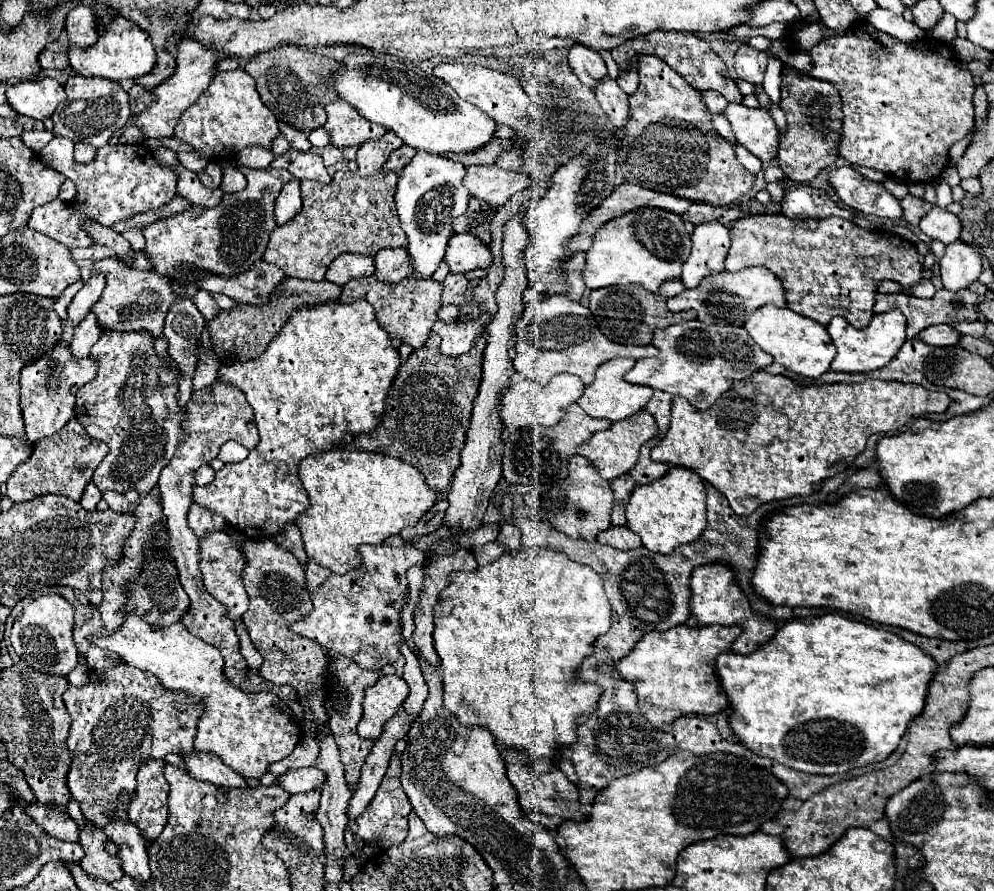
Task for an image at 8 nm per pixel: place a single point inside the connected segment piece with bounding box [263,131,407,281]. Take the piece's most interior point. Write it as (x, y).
(357, 215)

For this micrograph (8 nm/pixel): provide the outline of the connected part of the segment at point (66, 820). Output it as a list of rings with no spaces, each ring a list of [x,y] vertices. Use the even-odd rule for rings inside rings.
[[[39,803],[29,805],[25,811],[41,829],[45,829],[47,835],[59,841],[71,841],[71,843],[79,841],[79,829],[67,813],[61,813],[51,805],[39,805]]]

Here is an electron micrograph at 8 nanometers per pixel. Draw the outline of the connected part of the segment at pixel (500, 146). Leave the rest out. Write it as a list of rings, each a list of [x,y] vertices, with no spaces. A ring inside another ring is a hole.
[[[491,139],[483,149],[475,149],[475,153],[445,153],[449,159],[455,159],[469,165],[491,165],[503,151],[509,151],[513,145],[511,139]]]

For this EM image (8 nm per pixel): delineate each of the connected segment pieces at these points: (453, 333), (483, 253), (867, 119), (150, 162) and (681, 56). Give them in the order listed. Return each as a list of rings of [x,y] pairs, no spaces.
[[[481,315],[477,321],[469,323],[443,323],[437,321],[433,331],[441,337],[441,351],[449,357],[459,357],[473,347],[473,341],[481,333],[481,325],[489,319],[489,315]]]
[[[453,235],[447,245],[445,263],[451,273],[467,273],[471,269],[487,269],[491,263],[491,251],[473,235]]]
[[[805,21],[791,23],[785,35],[785,43],[791,53],[807,53],[811,57],[811,69],[805,75],[829,81],[843,99],[845,117],[841,139],[837,141],[839,157],[849,161],[851,165],[883,171],[885,175],[891,175],[901,183],[929,183],[939,179],[949,163],[949,147],[955,141],[963,139],[975,125],[973,73],[961,69],[955,53],[939,43],[907,43],[875,29],[869,23],[859,23],[853,29],[845,31],[831,31],[831,35],[817,43],[813,49],[799,49],[793,33],[803,25]]]
[[[55,137],[39,151],[39,159],[59,173],[65,173],[77,187],[75,199],[69,203],[49,201],[31,213],[29,227],[67,247],[89,247],[93,240],[83,229],[83,221],[95,221],[103,227],[111,227],[117,221],[129,219],[137,213],[155,211],[167,205],[175,195],[175,173],[161,167],[145,145],[105,145],[89,165],[79,165],[73,159],[73,143],[67,137]]]
[[[654,31],[649,33],[647,37],[635,37],[635,39],[631,39],[631,41],[625,41],[623,45],[619,45],[619,47],[615,47],[615,49],[611,51],[613,59],[617,61],[617,65],[619,65],[621,69],[625,69],[625,67],[629,65],[629,59],[631,59],[633,55],[645,55],[645,53],[655,55],[655,57],[659,57],[659,59],[667,59],[667,65],[669,65],[673,71],[677,71],[677,73],[679,73],[693,89],[697,89],[697,91],[713,89],[713,91],[721,93],[727,101],[733,101],[733,103],[741,103],[741,99],[743,99],[743,95],[739,93],[735,81],[729,77],[727,67],[725,67],[725,63],[721,61],[721,57],[715,55],[705,41],[701,41],[699,37],[695,37],[691,32]]]

